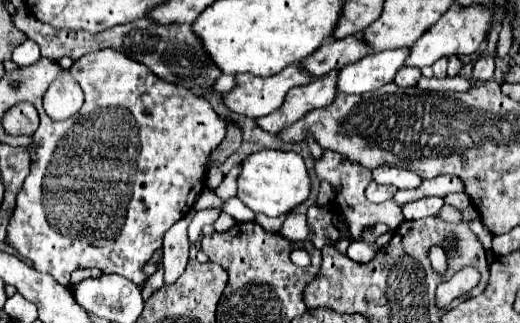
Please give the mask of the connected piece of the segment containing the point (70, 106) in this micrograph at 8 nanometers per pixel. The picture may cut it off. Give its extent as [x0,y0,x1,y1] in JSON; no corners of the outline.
[43,57,84,121]

